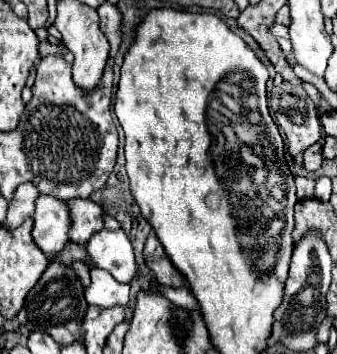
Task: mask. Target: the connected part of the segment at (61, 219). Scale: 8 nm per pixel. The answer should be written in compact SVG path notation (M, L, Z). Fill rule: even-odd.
M39 195L33 213L33 241L45 255L57 255L69 241L71 217L65 201Z

